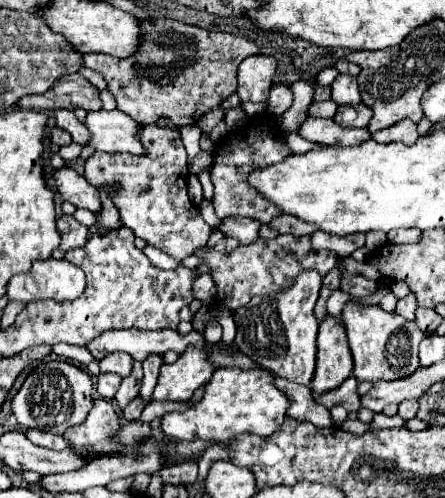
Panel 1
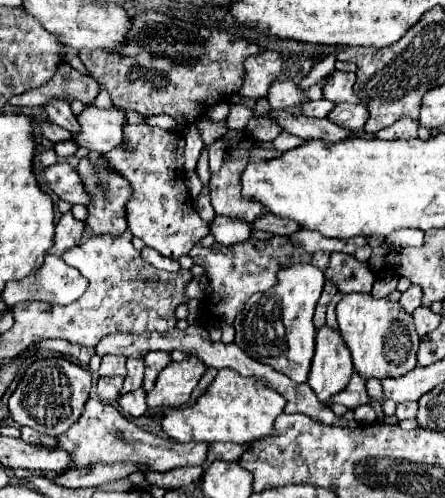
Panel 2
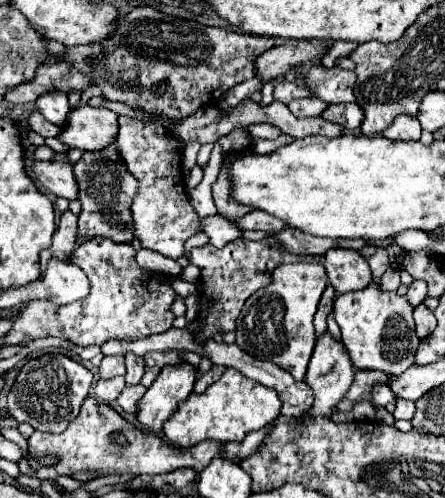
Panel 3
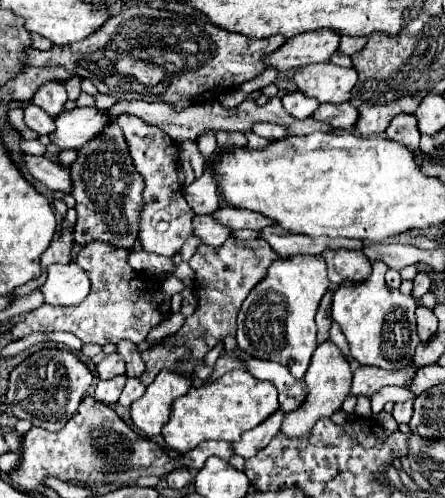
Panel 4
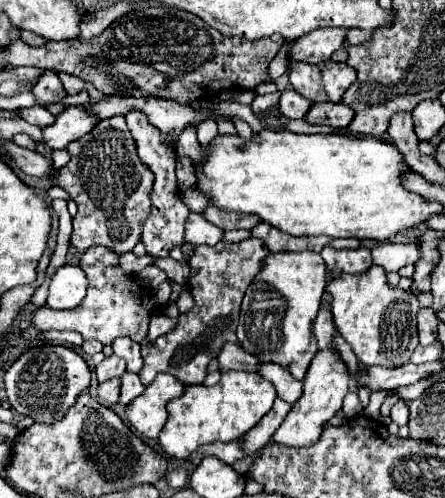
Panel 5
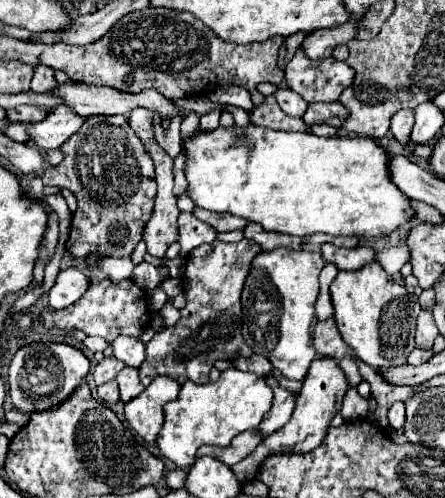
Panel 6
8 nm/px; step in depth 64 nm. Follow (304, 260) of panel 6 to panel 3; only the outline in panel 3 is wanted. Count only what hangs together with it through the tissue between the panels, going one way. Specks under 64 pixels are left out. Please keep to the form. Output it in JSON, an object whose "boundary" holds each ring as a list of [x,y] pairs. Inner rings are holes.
{"boundary":[[[300,262],[276,268],[276,272],[272,272],[272,284],[252,294],[236,318],[236,344],[250,356],[270,360],[290,372],[294,380],[304,380],[316,344],[312,318],[326,286],[328,278],[324,276],[322,264]]]}

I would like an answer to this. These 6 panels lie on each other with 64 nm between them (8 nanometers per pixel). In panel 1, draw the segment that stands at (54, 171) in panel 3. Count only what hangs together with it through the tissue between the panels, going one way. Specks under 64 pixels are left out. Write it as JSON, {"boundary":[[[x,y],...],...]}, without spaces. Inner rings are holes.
{"boundary":[[[64,166],[62,170],[56,170],[54,180],[56,180],[58,192],[62,194],[64,200],[76,204],[78,208],[86,208],[90,212],[100,212],[102,210],[100,192],[96,188],[92,188],[84,180],[84,176],[80,176],[70,166]]]}

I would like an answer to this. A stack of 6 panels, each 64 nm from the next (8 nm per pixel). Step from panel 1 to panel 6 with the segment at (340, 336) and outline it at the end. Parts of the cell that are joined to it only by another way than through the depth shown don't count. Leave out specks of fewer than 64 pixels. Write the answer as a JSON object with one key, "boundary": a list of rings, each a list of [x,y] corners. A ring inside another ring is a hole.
{"boundary":[[[316,356],[304,378],[304,386],[296,398],[296,406],[294,406],[290,420],[280,430],[276,430],[274,434],[264,438],[250,456],[246,456],[242,462],[232,466],[232,472],[238,476],[238,480],[240,482],[254,480],[256,472],[258,472],[258,464],[262,464],[262,460],[266,456],[270,456],[272,452],[310,452],[316,446],[320,446],[320,442],[324,440],[326,430],[330,426],[330,420],[340,412],[346,390],[348,390],[348,380],[346,380],[344,372],[340,370],[338,362],[328,356]]]}

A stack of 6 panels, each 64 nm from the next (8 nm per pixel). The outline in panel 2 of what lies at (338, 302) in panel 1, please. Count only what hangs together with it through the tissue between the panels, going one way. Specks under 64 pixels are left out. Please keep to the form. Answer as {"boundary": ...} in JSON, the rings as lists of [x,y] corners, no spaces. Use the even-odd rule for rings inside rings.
{"boundary":[[[336,294],[332,300],[330,300],[330,304],[328,304],[328,312],[326,312],[326,324],[330,326],[330,328],[338,328],[338,320],[336,320],[336,304],[340,302],[344,298],[344,294]]]}

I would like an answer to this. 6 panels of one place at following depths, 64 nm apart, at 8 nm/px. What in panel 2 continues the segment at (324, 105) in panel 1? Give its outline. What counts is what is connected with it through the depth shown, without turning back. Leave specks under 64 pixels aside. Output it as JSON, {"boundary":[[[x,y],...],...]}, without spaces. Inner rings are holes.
{"boundary":[[[322,98],[322,100],[316,100],[316,102],[308,102],[308,104],[304,104],[304,116],[314,116],[314,118],[326,118],[328,116],[328,112],[334,108],[334,104],[330,102],[330,100],[326,100],[326,98]]]}

